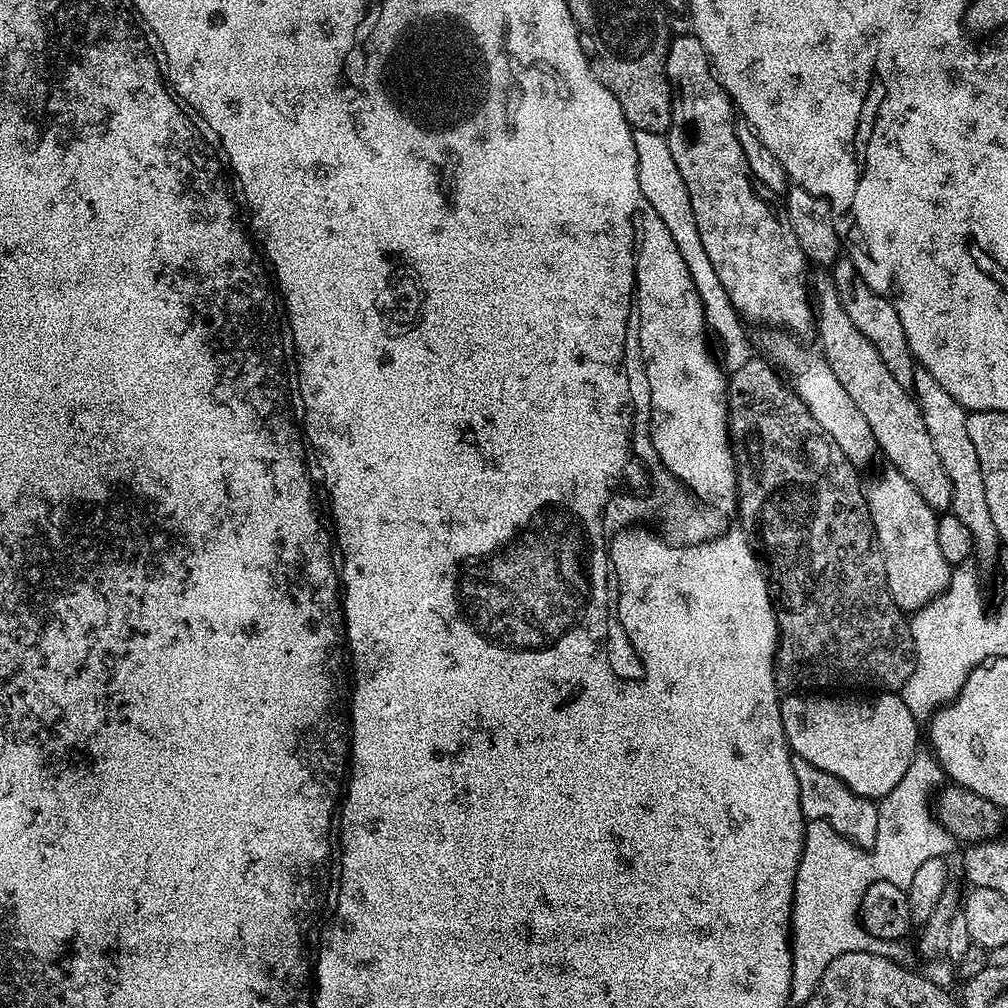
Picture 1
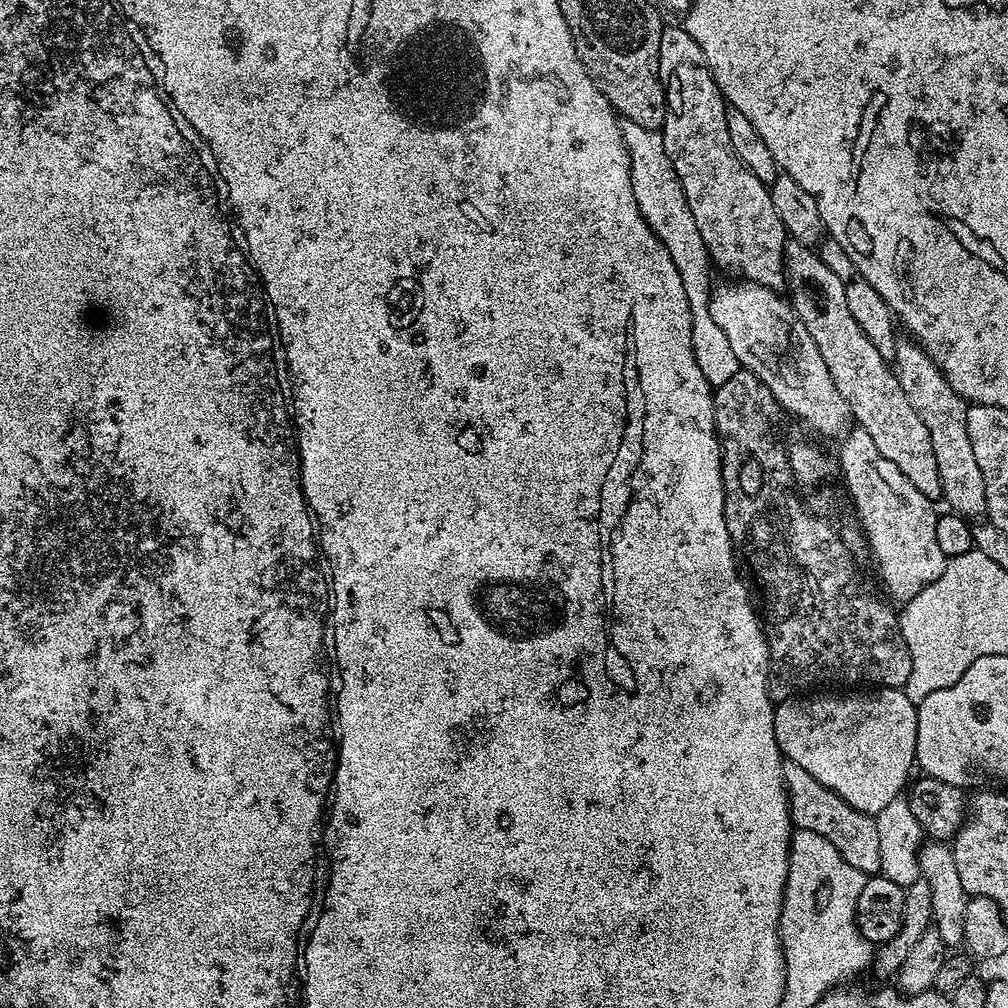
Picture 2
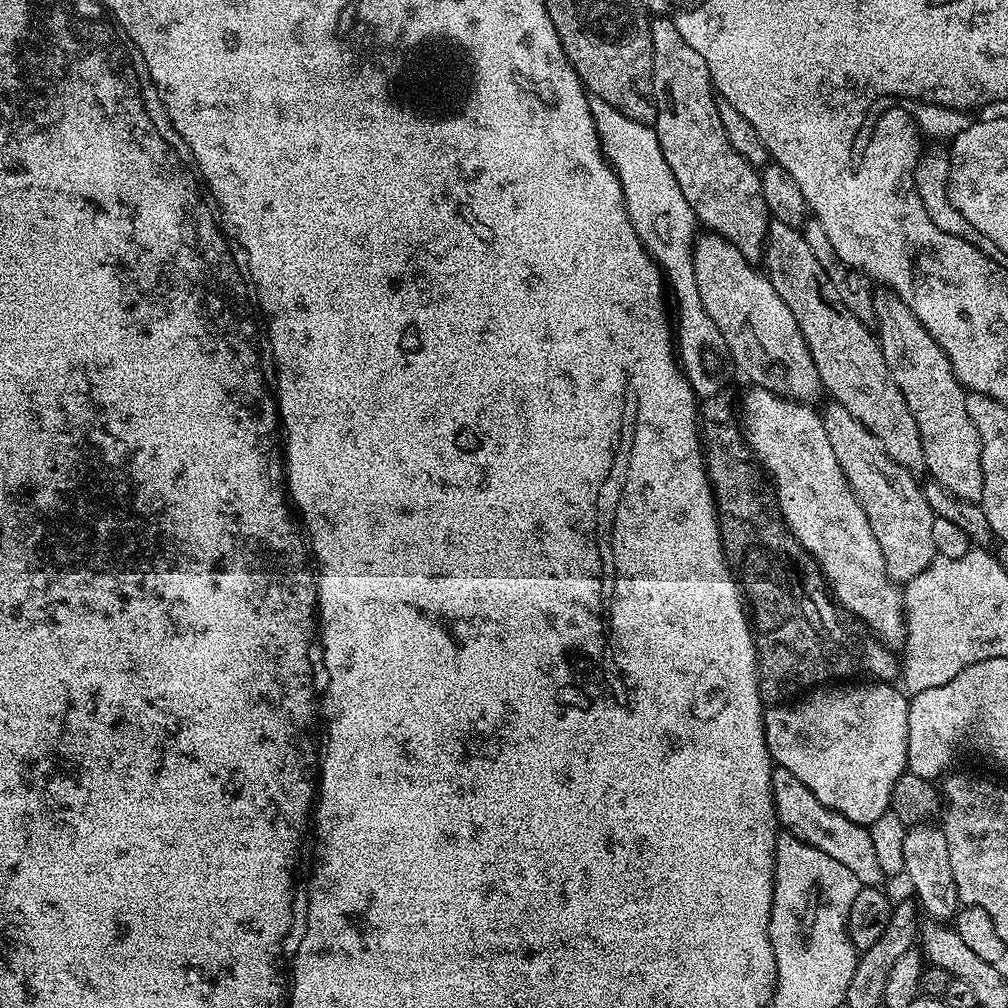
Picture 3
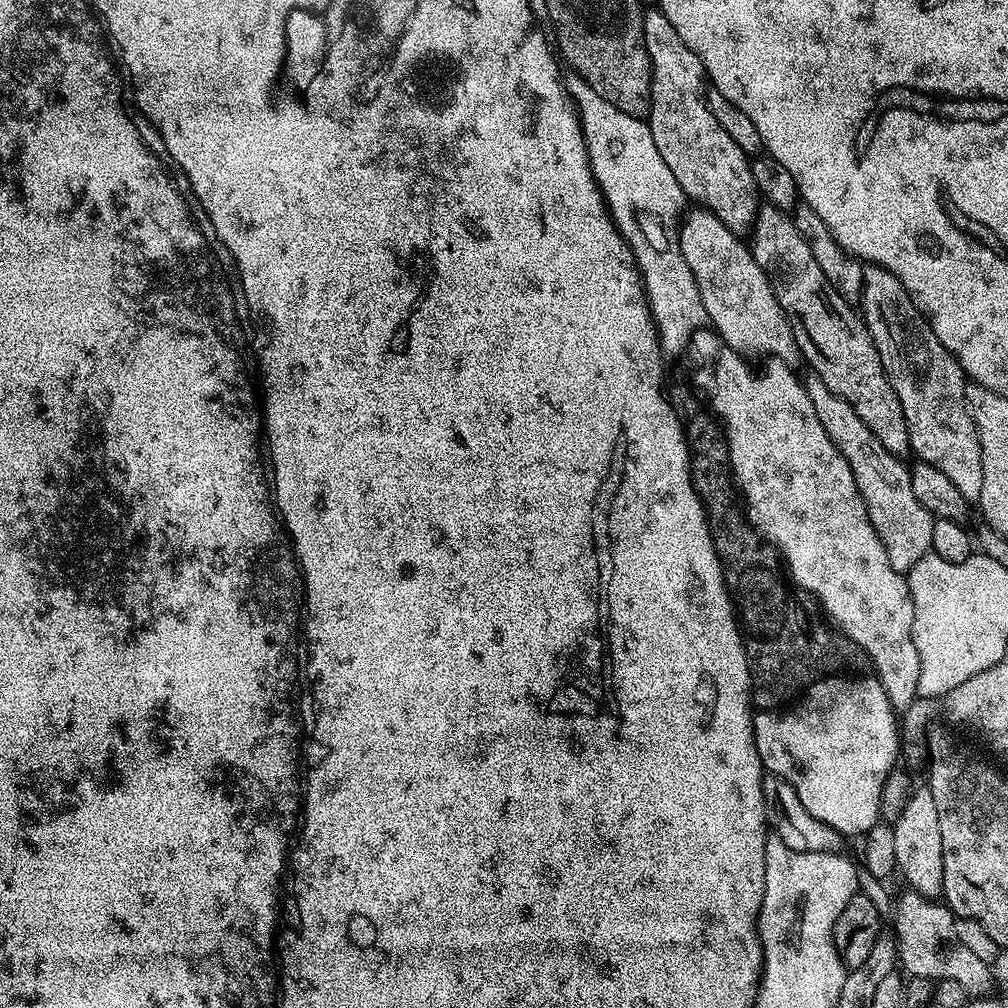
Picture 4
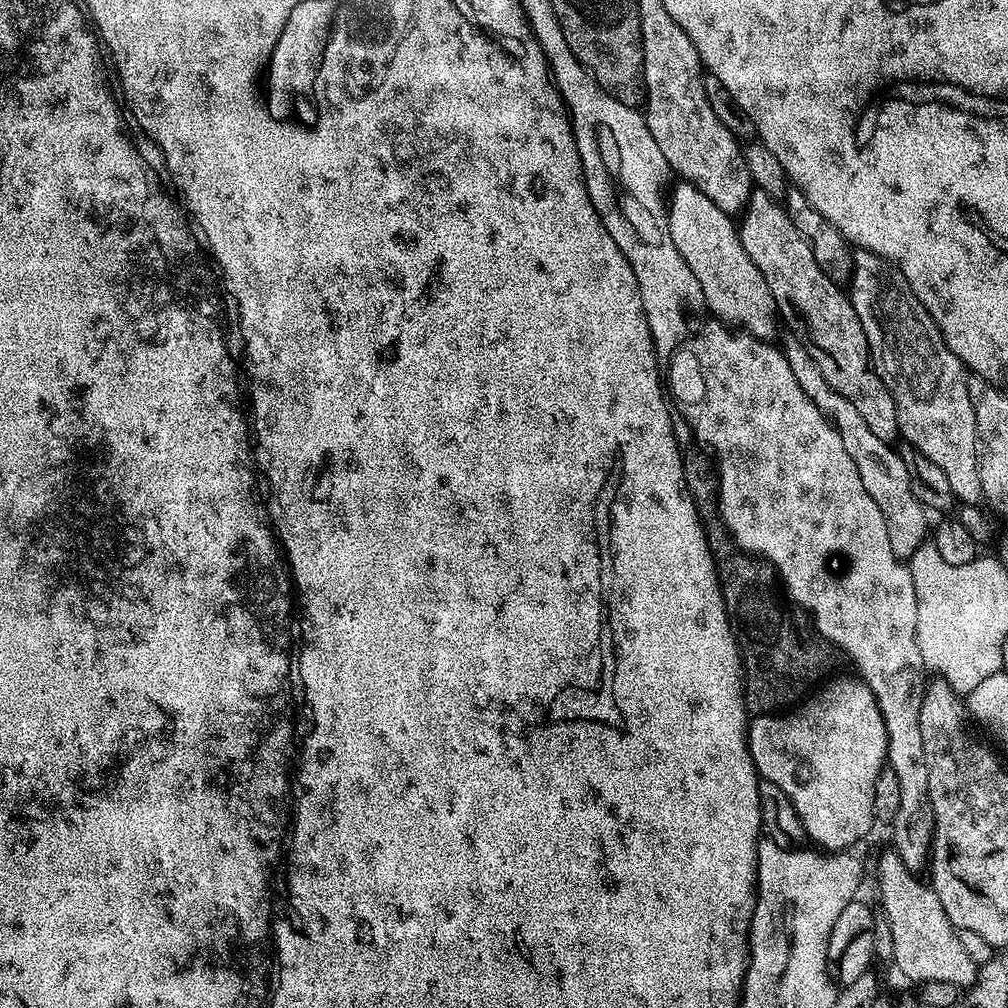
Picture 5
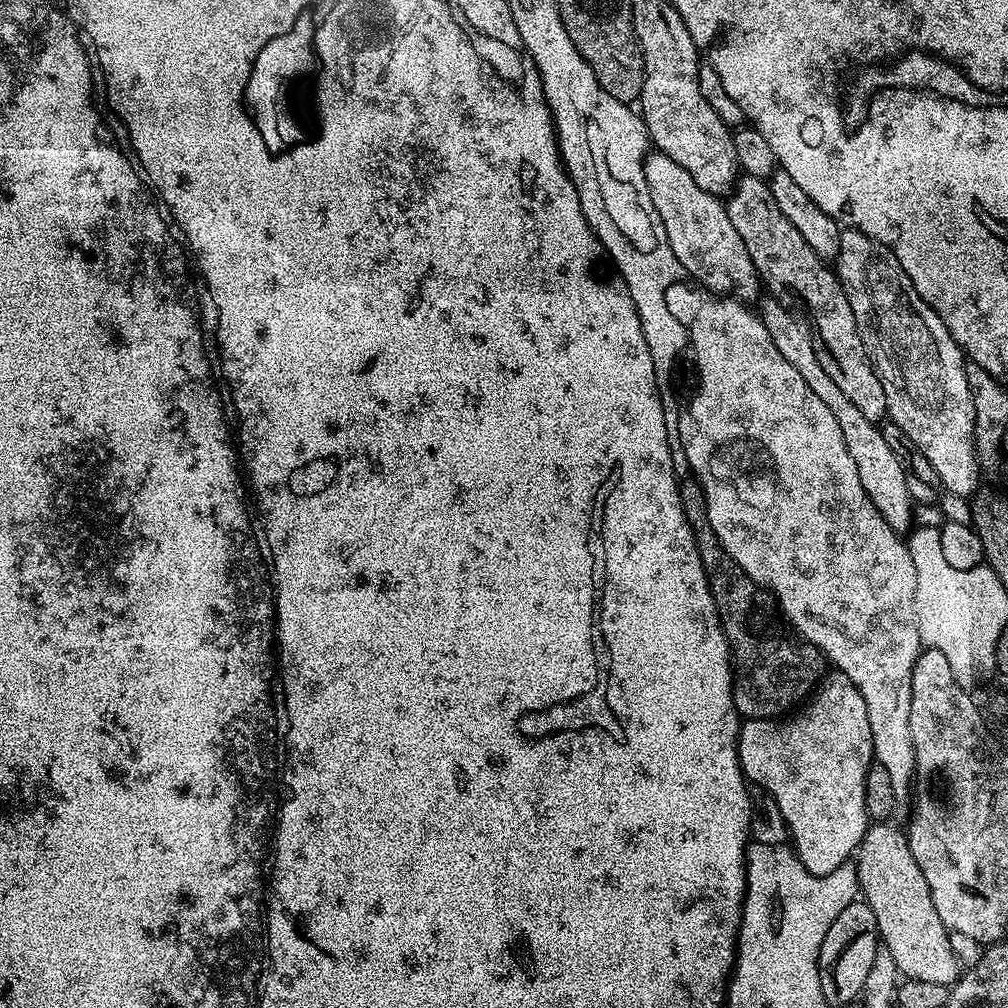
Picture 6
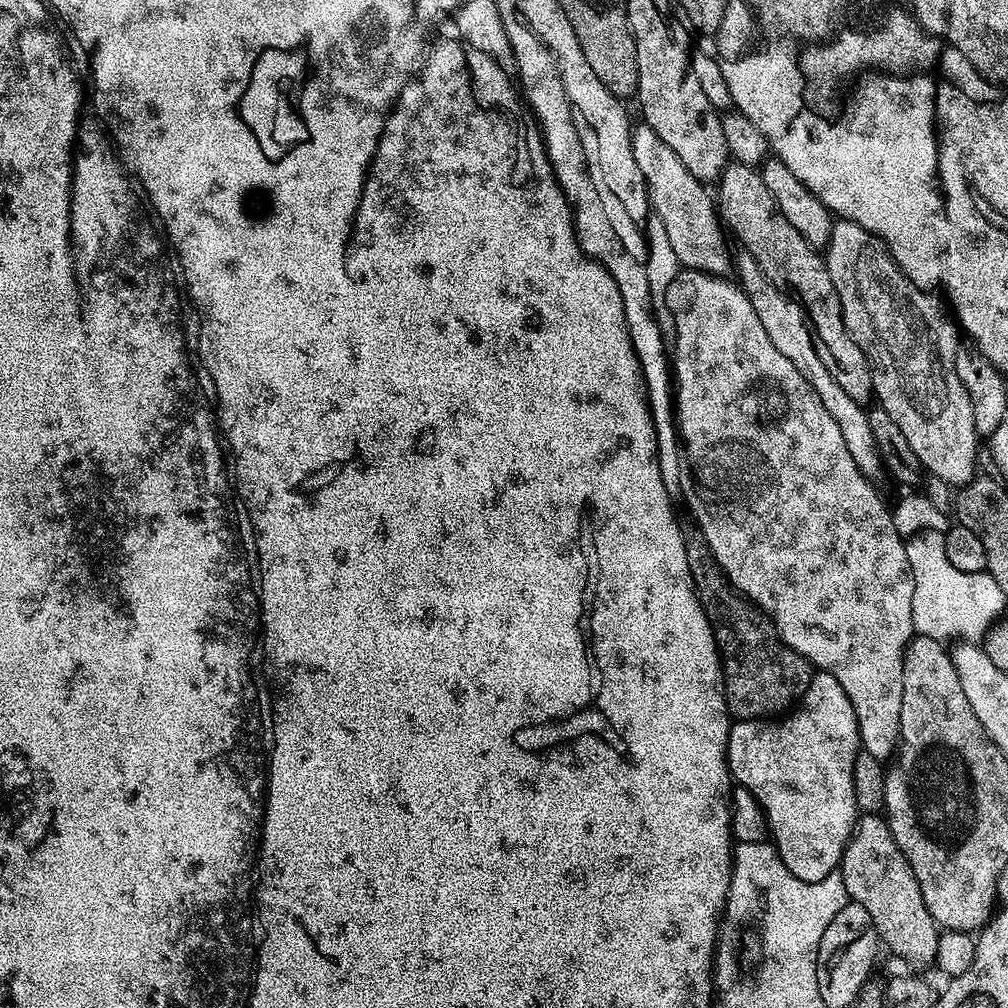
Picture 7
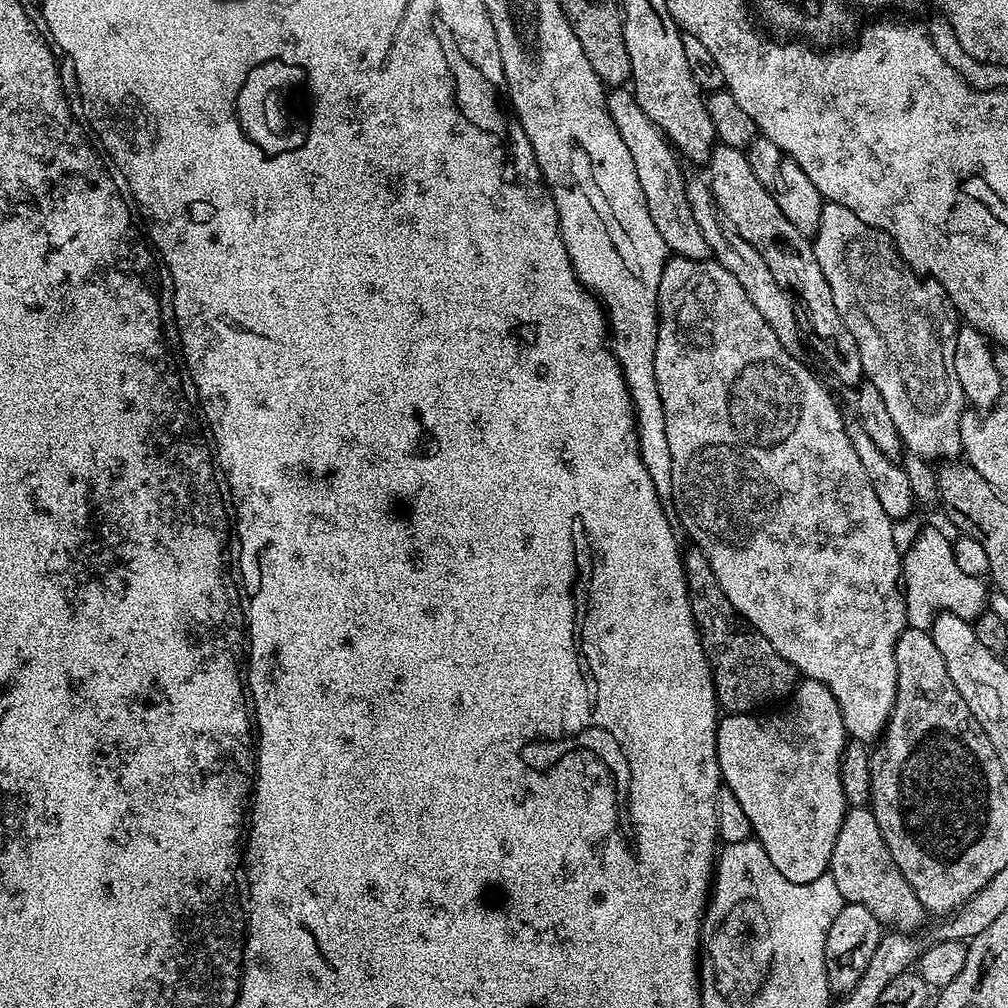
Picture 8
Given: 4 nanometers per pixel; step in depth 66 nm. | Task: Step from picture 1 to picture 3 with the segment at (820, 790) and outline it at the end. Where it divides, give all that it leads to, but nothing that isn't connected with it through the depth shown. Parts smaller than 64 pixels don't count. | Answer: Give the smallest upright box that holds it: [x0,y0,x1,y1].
[772,767,884,888]

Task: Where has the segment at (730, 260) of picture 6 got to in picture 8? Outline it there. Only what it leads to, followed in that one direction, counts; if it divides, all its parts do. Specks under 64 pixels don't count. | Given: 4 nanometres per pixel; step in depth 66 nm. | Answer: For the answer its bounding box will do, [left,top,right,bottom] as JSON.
[606,87,709,260]

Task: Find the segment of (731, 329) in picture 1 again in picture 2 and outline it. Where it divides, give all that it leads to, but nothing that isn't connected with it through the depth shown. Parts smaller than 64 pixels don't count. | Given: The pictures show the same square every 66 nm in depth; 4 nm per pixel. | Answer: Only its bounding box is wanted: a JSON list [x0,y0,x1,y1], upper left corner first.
[622,120,742,389]

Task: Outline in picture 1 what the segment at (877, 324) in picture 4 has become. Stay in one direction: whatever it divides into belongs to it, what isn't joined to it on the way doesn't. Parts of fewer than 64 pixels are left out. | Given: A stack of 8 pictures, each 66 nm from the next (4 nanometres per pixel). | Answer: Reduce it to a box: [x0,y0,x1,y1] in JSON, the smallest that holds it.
[911,367,1002,561]

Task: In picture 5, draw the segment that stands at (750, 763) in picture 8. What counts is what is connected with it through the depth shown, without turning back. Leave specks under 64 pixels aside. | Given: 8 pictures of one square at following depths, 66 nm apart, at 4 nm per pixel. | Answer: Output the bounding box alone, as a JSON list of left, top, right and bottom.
[748,676,888,850]

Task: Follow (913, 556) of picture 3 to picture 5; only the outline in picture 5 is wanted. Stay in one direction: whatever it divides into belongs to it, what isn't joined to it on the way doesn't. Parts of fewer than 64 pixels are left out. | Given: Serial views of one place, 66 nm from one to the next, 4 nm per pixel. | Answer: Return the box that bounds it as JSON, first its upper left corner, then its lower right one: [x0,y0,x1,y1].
[782,334,930,558]

